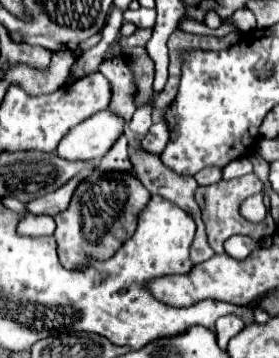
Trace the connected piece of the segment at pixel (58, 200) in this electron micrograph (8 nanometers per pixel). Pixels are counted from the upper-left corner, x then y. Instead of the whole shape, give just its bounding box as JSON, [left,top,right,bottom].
[27,176,83,216]

